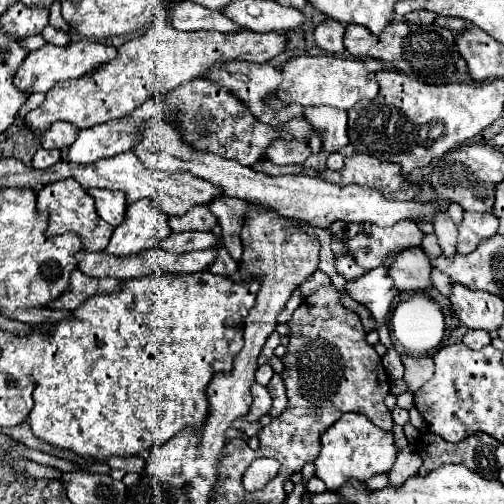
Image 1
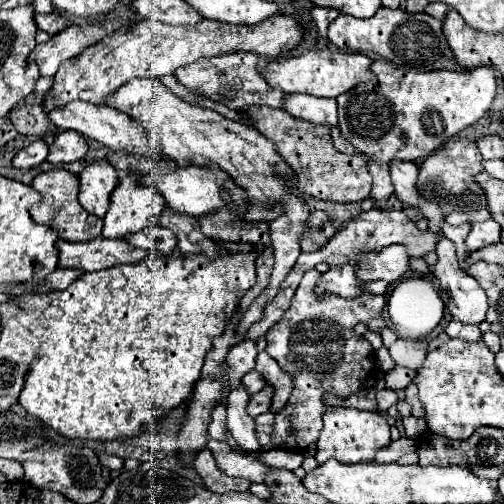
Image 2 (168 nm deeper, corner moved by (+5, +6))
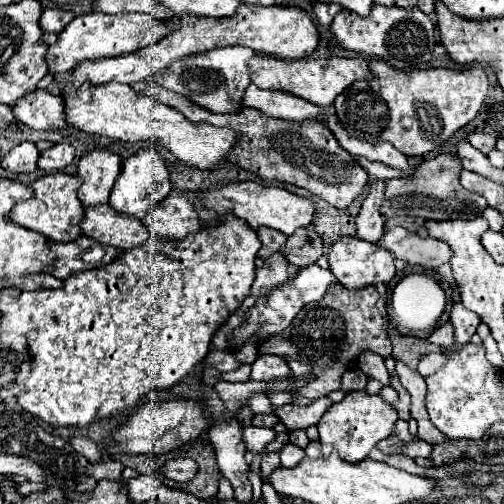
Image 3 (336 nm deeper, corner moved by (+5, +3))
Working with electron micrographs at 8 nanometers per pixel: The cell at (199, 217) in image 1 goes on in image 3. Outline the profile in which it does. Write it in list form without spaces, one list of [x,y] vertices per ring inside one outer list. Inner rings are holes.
[[[260,227],[257,231],[262,247],[258,252],[258,257],[263,260],[269,258],[273,253],[281,251],[285,243],[285,235],[281,231],[275,231],[268,227]]]

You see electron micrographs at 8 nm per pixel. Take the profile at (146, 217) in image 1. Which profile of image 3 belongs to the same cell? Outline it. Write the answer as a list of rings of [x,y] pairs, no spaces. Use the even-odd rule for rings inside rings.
[[[141,149],[139,153],[123,161],[123,169],[111,191],[109,205],[119,213],[127,213],[143,221],[149,209],[157,205],[161,199],[165,199],[165,195],[169,193],[171,193],[171,183],[169,183],[169,171],[163,157],[155,149]]]

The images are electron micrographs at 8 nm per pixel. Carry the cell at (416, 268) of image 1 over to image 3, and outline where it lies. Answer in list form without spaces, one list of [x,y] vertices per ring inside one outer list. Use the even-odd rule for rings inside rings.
[[[345,237],[339,239],[331,249],[329,249],[329,271],[335,275],[335,279],[345,287],[345,289],[361,289],[377,283],[389,283],[395,277],[395,265],[393,265],[393,253],[373,245],[369,241],[357,239],[357,237]]]

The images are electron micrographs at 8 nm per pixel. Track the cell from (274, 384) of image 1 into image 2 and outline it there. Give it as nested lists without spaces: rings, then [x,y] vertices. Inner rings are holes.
[[[267,384],[261,392],[257,392],[257,394],[253,394],[251,396],[251,400],[249,400],[249,414],[255,418],[255,416],[259,416],[259,414],[263,414],[263,412],[269,412],[271,410],[271,400],[273,400],[273,392],[275,392],[275,388],[271,386],[271,384]]]

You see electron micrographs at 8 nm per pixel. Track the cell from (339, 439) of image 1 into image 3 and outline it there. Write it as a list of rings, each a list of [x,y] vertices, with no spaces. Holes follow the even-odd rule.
[[[349,391],[343,401],[339,403],[333,403],[325,413],[323,417],[319,419],[317,423],[317,429],[319,429],[319,441],[323,445],[323,457],[329,457],[331,453],[337,453],[343,461],[351,461],[351,463],[357,463],[361,459],[365,459],[369,455],[369,451],[381,441],[381,439],[387,439],[397,423],[397,411],[393,405],[389,405],[381,395],[369,395],[367,391]]]

